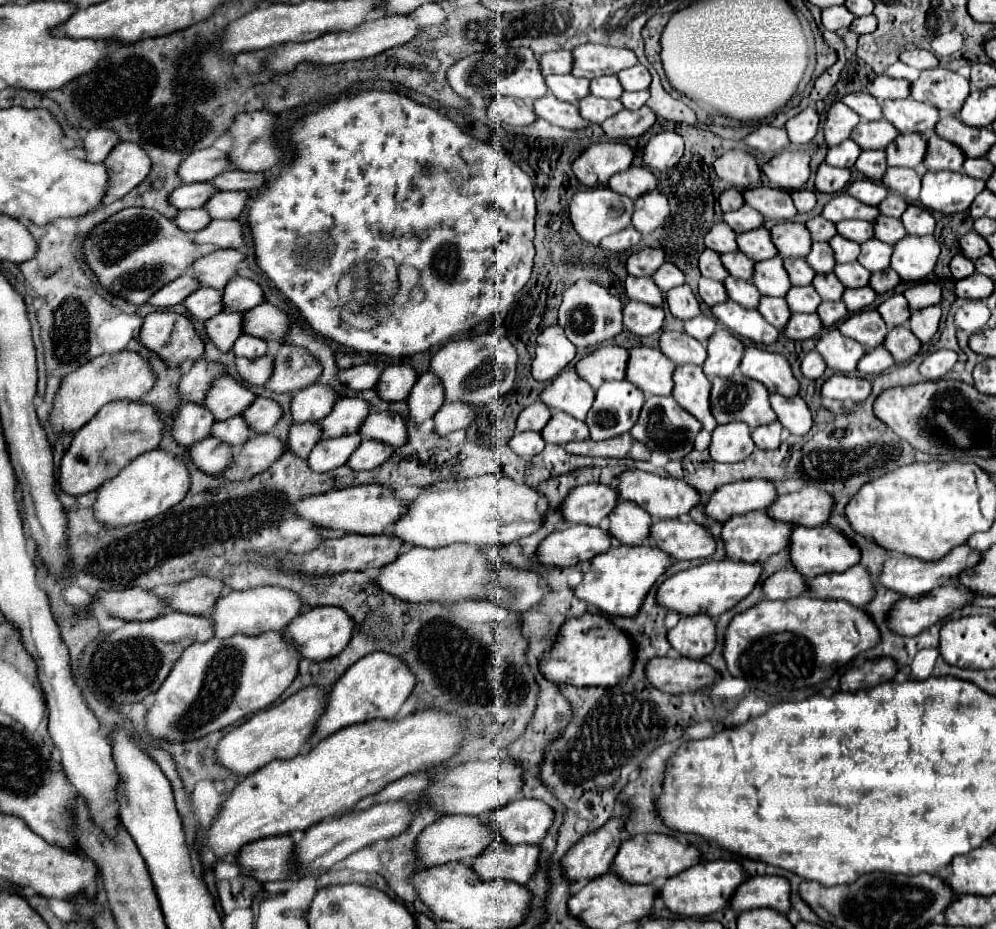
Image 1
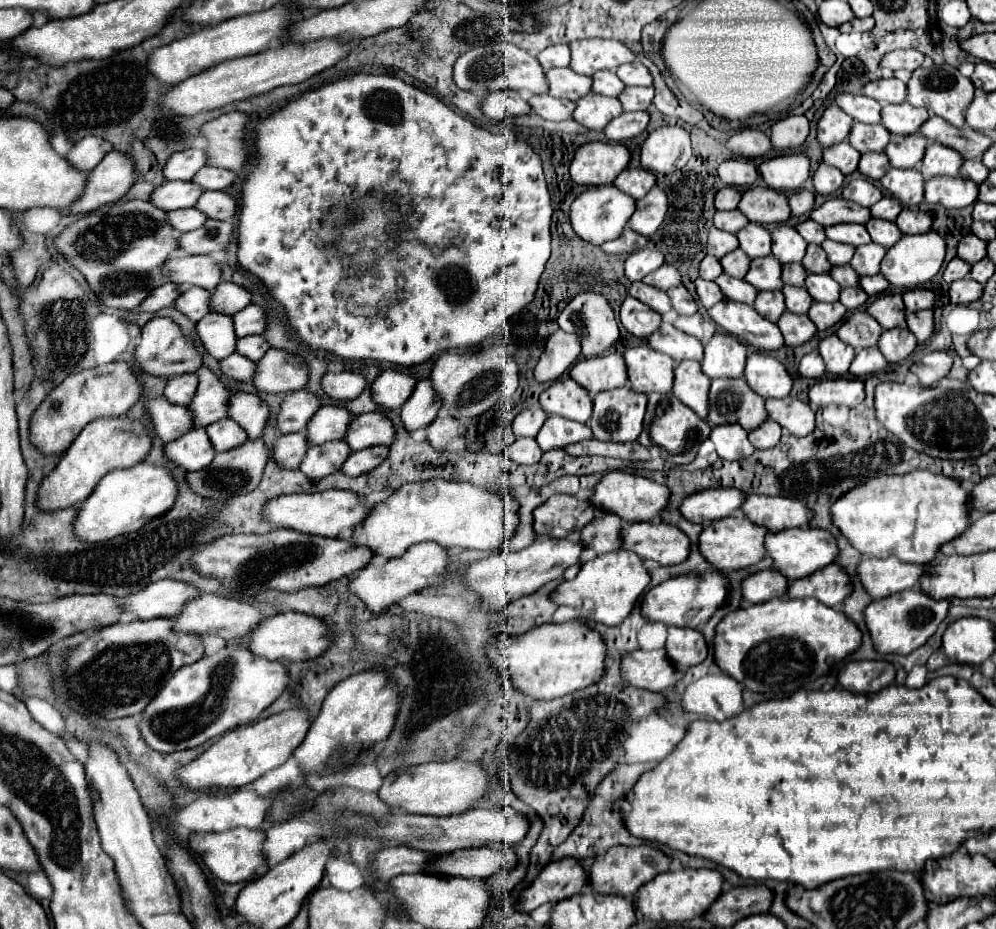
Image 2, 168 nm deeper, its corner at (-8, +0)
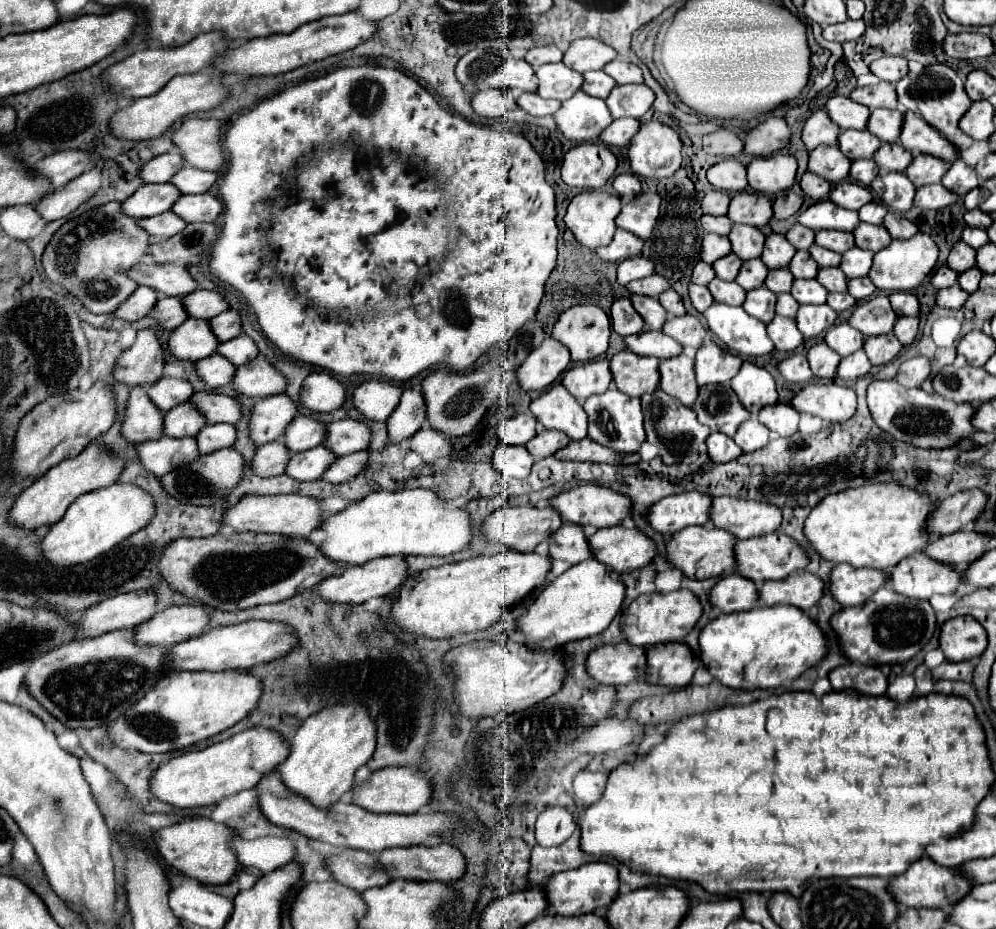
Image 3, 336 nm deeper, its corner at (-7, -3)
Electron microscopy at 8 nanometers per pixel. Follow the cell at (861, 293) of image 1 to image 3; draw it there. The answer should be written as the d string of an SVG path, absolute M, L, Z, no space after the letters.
M846 292L846 294L828 294L826 304L828 304L830 308L834 308L836 312L844 312L844 310L852 308L852 306L856 304L856 300L854 300L852 296L848 296L848 292Z

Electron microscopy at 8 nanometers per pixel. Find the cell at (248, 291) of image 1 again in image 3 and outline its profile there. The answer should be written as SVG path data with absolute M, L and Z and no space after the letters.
M194 290L194 292L186 294L182 298L182 302L184 302L188 316L192 316L192 318L210 320L216 314L228 310L226 300L218 292L210 292L210 290Z

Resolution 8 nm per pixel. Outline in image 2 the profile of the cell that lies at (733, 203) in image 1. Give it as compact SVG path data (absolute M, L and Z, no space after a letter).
M723 187L717 193L717 197L715 197L715 207L717 209L737 209L739 197L741 197L739 189L735 189L735 187Z

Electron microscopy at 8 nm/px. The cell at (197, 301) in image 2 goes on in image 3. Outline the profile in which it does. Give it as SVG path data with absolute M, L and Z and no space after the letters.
M178 296L160 298L152 310L152 316L164 330L174 330L174 328L178 328L178 324L182 324L188 318L182 298L178 298Z

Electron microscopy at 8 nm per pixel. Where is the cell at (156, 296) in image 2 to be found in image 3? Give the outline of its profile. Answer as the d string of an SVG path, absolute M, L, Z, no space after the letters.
M136 288L132 292L130 298L126 298L126 302L122 302L116 310L114 310L114 318L120 318L120 320L126 320L126 322L136 322L140 318L144 318L152 306L156 304L158 300L158 292L154 292L152 288Z

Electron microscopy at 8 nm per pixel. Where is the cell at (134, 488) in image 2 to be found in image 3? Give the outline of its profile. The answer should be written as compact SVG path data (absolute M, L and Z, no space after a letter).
M112 484L112 486L100 488L100 490L88 492L70 504L70 508L66 510L66 514L62 516L60 522L50 526L50 530L46 532L46 536L40 542L42 558L50 560L50 564L58 564L58 566L74 566L74 564L90 562L94 556L100 556L100 554L108 552L110 548L114 548L116 544L120 544L126 536L142 530L148 524L148 520L152 520L152 516L154 516L152 496L134 484Z

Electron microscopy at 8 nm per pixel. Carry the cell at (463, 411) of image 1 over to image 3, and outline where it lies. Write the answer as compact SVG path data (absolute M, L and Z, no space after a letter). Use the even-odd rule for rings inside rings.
M424 426L410 438L410 450L418 452L426 464L432 464L436 458L450 456L452 444L440 432L432 432L432 428ZM420 442L422 442L422 446L420 446Z

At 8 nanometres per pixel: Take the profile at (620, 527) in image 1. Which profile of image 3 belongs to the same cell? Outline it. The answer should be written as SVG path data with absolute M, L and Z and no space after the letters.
M562 524L562 528L550 536L548 556L550 560L564 560L568 564L578 564L590 558L590 546L584 528L576 524Z

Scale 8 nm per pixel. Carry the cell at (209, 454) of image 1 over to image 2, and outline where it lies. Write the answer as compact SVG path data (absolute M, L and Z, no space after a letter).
M191 429L177 441L171 441L165 445L167 457L187 469L187 471L199 471L207 465L211 465L215 457L215 449L211 445L211 439L207 437L205 429Z

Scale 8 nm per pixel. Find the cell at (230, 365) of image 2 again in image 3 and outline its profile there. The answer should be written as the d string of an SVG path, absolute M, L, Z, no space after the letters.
M216 352L212 356L206 356L198 362L194 362L194 368L196 368L196 374L200 376L200 380L204 384L208 384L210 388L220 388L220 386L230 384L230 380L234 378L234 370L236 370L234 364L226 362L226 358L222 358Z

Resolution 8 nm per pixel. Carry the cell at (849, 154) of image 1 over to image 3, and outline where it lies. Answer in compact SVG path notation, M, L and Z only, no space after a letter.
M818 146L810 152L808 170L830 180L830 184L838 184L848 178L850 160L840 152L838 146Z

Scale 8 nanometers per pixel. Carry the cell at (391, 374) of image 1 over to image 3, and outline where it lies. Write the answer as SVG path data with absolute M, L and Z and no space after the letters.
M368 380L360 384L352 394L352 406L368 420L386 422L390 412L398 406L402 388L386 380Z

